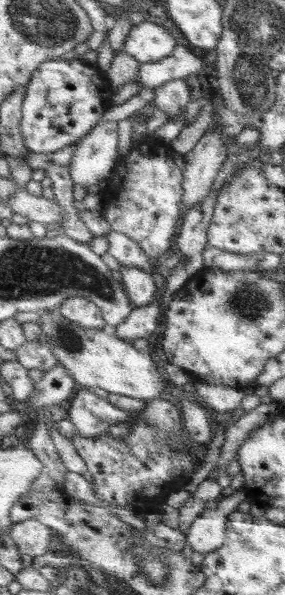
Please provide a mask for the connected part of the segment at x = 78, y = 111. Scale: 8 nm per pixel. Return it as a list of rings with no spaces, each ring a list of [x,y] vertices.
[[[81,58],[44,63],[32,77],[24,105],[23,135],[29,150],[54,153],[82,142],[111,108],[114,93],[106,72]]]

